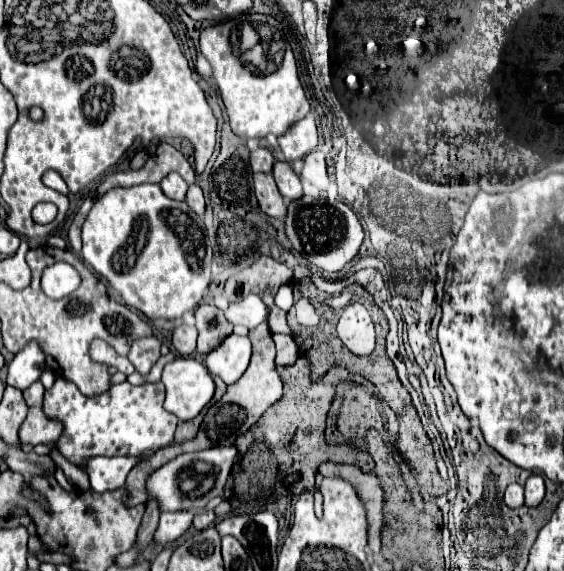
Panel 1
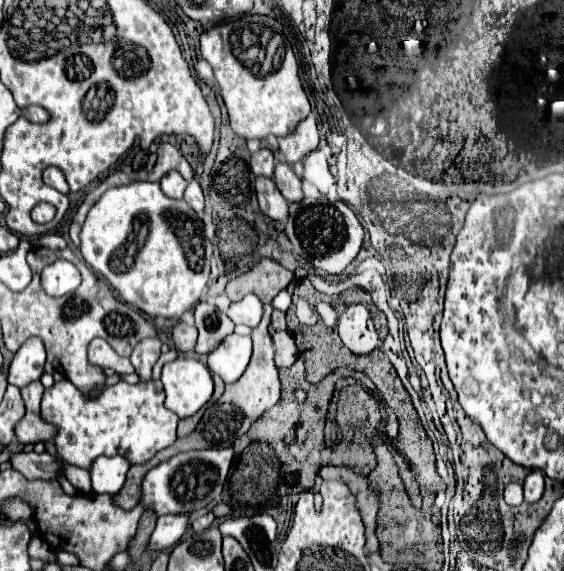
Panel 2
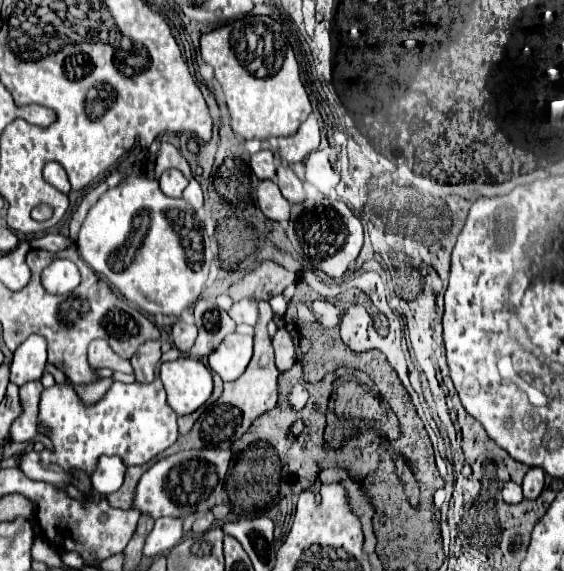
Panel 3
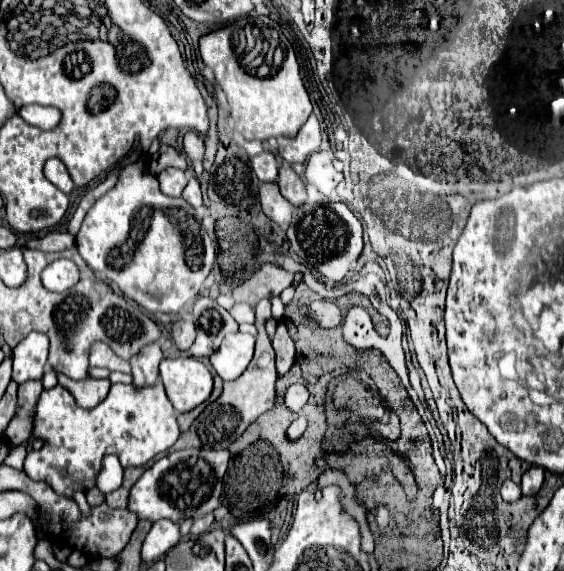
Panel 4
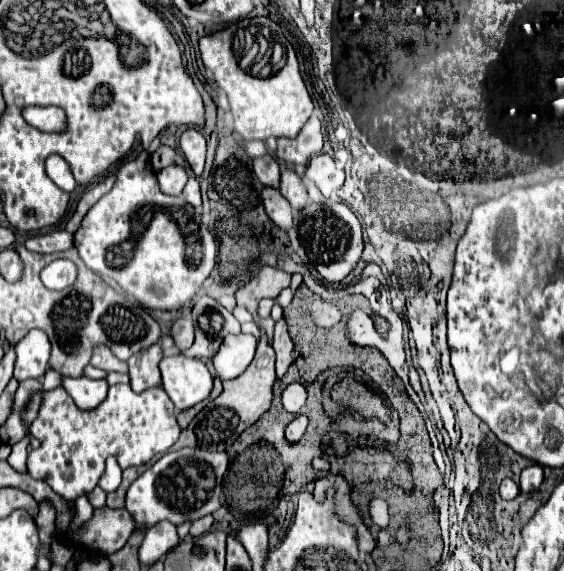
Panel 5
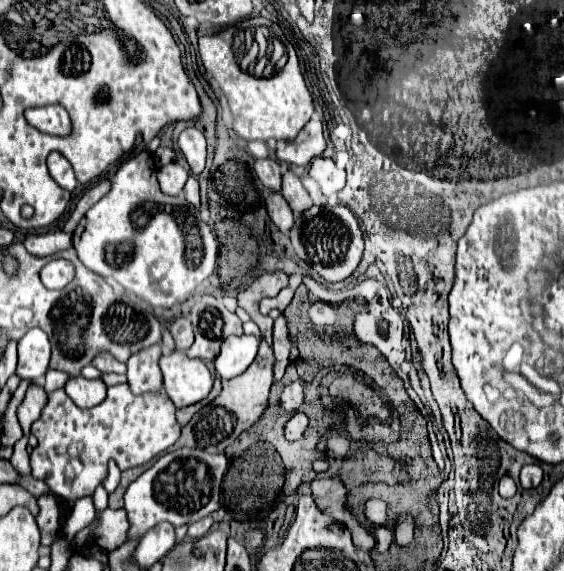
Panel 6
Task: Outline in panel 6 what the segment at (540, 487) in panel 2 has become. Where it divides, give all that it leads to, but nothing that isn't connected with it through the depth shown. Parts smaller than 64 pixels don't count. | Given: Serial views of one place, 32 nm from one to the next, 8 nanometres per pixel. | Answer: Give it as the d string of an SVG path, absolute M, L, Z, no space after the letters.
M528 464L522 468L520 472L520 484L524 490L532 490L538 488L542 482L542 468L538 464Z

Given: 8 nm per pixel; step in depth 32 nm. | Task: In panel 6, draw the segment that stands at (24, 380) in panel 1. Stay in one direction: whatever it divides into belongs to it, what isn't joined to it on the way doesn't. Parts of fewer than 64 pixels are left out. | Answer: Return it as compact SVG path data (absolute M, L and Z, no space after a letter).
M32 328L18 342L16 376L20 380L42 380L48 370L48 360L50 360L48 336L40 328Z

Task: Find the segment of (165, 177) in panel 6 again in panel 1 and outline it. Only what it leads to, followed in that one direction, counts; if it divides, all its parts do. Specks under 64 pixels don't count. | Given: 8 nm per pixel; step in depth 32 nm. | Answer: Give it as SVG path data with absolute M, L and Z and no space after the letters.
M170 172L162 182L160 182L160 188L162 192L172 198L172 200L186 200L186 190L188 190L188 184L176 174L176 172Z

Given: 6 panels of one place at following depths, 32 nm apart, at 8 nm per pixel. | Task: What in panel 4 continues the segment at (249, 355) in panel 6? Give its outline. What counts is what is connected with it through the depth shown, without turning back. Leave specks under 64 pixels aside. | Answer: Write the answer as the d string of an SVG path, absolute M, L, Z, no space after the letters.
M228 334L222 346L210 356L210 364L222 380L236 380L250 364L254 354L254 336Z

